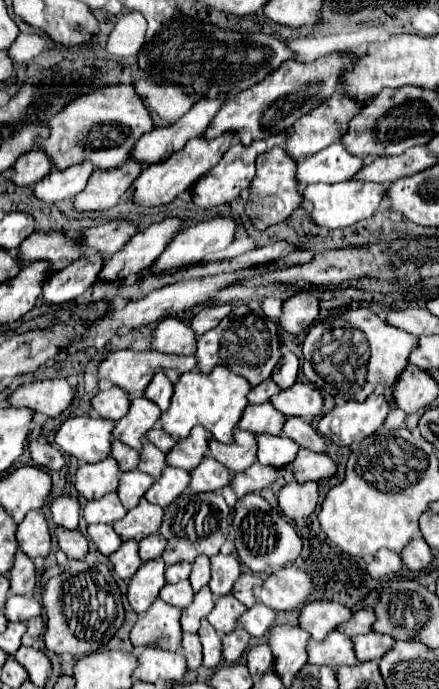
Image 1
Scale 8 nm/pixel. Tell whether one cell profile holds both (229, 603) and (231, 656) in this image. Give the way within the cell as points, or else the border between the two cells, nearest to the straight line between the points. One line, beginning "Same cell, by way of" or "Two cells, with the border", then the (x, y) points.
Two cells, with the border (222, 638), (225, 635), (232, 634), (232, 632), (236, 630), (236, 628), (239, 625)

